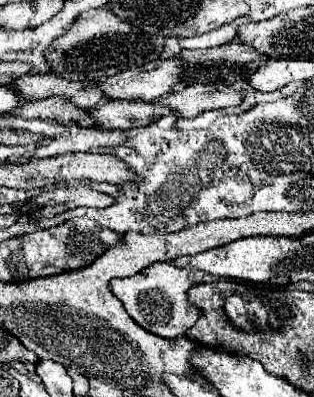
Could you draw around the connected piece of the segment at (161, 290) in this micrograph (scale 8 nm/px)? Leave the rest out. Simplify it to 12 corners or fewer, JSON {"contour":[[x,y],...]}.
{"contour":[[155,262],[111,290],[167,340],[199,320],[187,292],[215,276]]}

